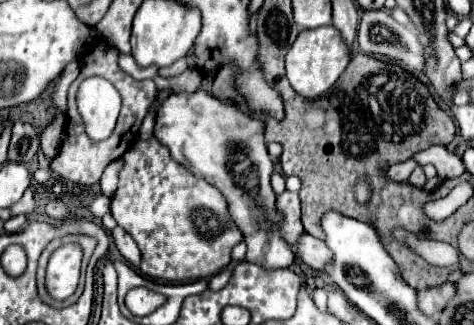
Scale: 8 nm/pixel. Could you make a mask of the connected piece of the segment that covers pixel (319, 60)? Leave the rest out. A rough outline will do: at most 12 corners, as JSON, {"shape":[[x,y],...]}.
{"shape":[[333,25],[305,29],[285,59],[299,95],[317,99],[351,49]]}

